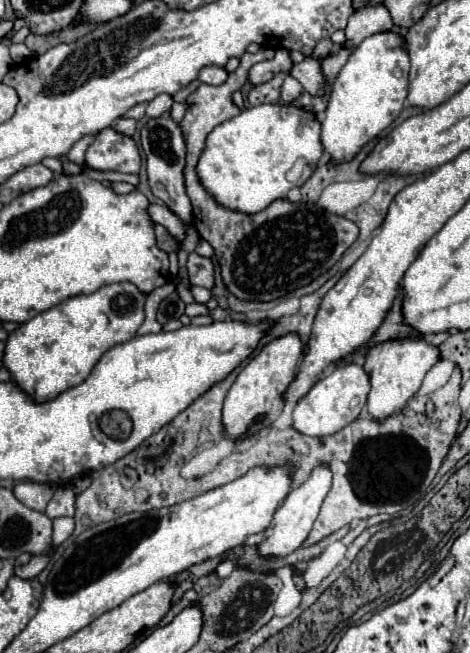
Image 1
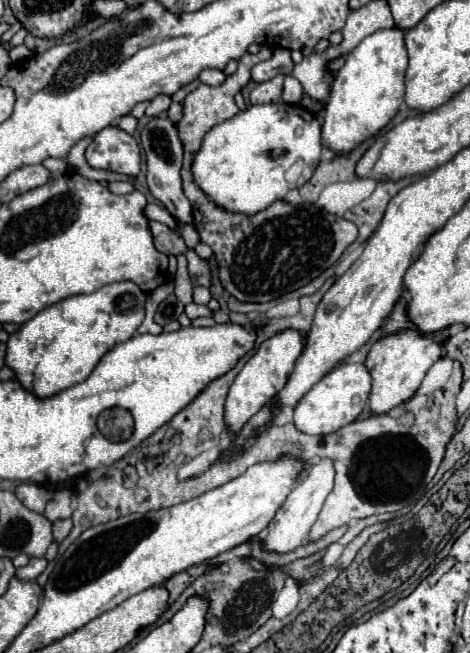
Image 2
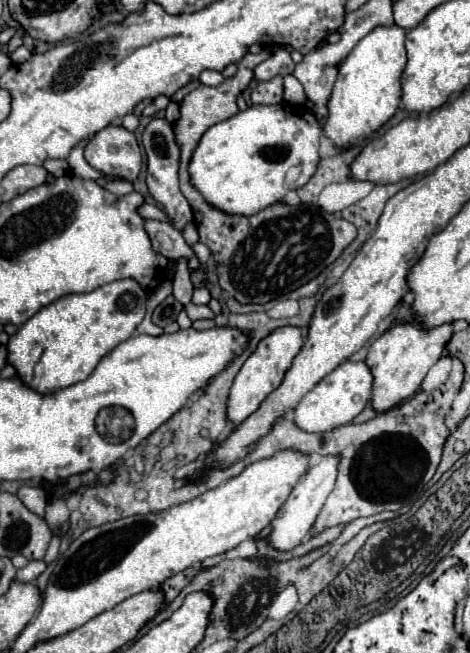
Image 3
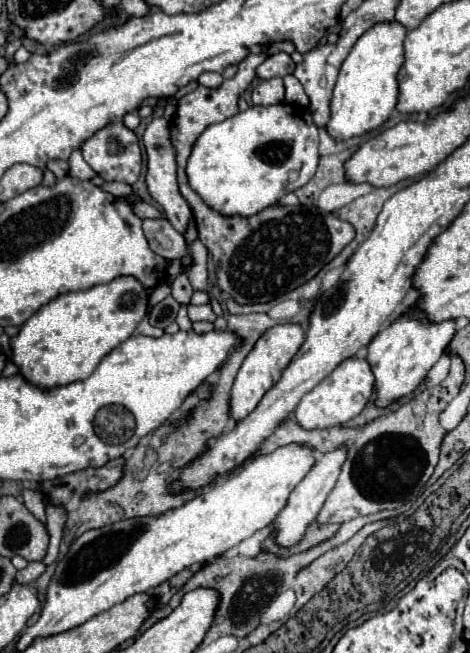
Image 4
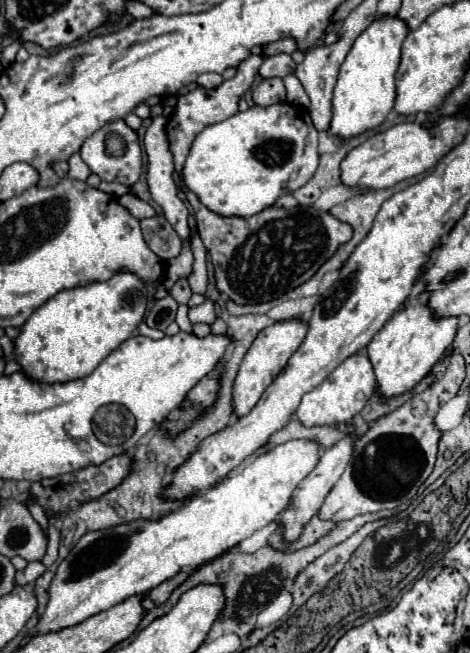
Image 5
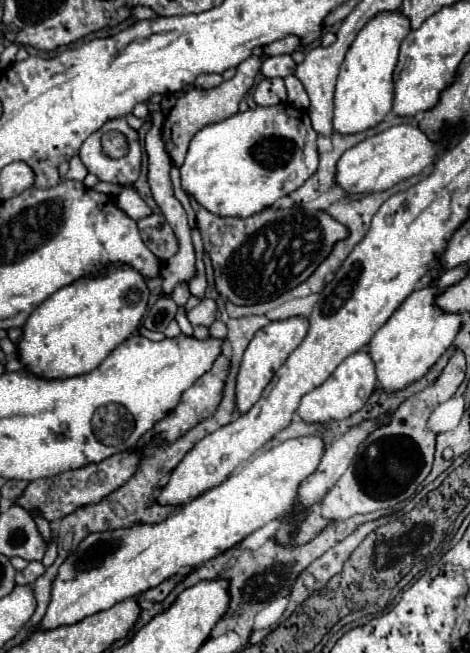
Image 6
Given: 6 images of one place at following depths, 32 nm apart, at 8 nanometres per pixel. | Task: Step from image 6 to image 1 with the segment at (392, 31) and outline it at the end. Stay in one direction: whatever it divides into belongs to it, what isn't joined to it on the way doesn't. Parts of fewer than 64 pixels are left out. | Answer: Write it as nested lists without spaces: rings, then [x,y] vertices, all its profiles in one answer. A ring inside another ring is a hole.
[[[378,32],[356,46],[332,84],[328,108],[322,118],[322,146],[332,160],[354,160],[356,154],[388,128],[408,96],[410,58],[396,32]]]

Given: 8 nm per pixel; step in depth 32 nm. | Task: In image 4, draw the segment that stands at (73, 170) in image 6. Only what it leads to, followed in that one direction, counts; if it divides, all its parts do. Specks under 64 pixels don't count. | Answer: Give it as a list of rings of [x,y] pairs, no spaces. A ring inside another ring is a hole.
[[[80,148],[72,152],[72,156],[68,158],[68,164],[70,164],[70,174],[72,174],[74,178],[80,178],[80,180],[92,180],[94,176],[98,176],[98,174],[84,162]]]

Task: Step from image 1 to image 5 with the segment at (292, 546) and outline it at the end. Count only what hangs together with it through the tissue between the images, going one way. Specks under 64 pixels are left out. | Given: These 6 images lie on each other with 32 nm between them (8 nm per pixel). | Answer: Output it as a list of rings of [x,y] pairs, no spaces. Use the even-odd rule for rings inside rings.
[[[348,436],[348,438],[340,440],[336,446],[332,446],[330,450],[322,452],[322,454],[320,454],[320,462],[316,464],[316,468],[314,468],[314,470],[298,484],[298,488],[294,490],[292,500],[290,500],[290,506],[280,514],[280,520],[278,520],[278,524],[280,524],[280,528],[282,528],[282,540],[284,540],[286,544],[292,544],[294,540],[298,540],[298,538],[302,536],[302,532],[304,532],[304,526],[312,520],[312,516],[318,514],[318,510],[320,510],[324,498],[326,498],[328,492],[334,488],[336,480],[340,478],[340,474],[344,472],[348,460],[350,460],[350,456],[352,456],[352,440],[354,440],[354,436]]]

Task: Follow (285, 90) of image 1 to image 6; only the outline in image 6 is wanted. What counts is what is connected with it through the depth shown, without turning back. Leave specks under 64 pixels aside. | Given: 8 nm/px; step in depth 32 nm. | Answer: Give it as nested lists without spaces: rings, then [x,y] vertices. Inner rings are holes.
[[[294,74],[286,76],[284,82],[286,82],[286,90],[288,90],[288,102],[296,108],[308,108],[310,102],[308,102],[308,94],[306,94],[302,82]]]

